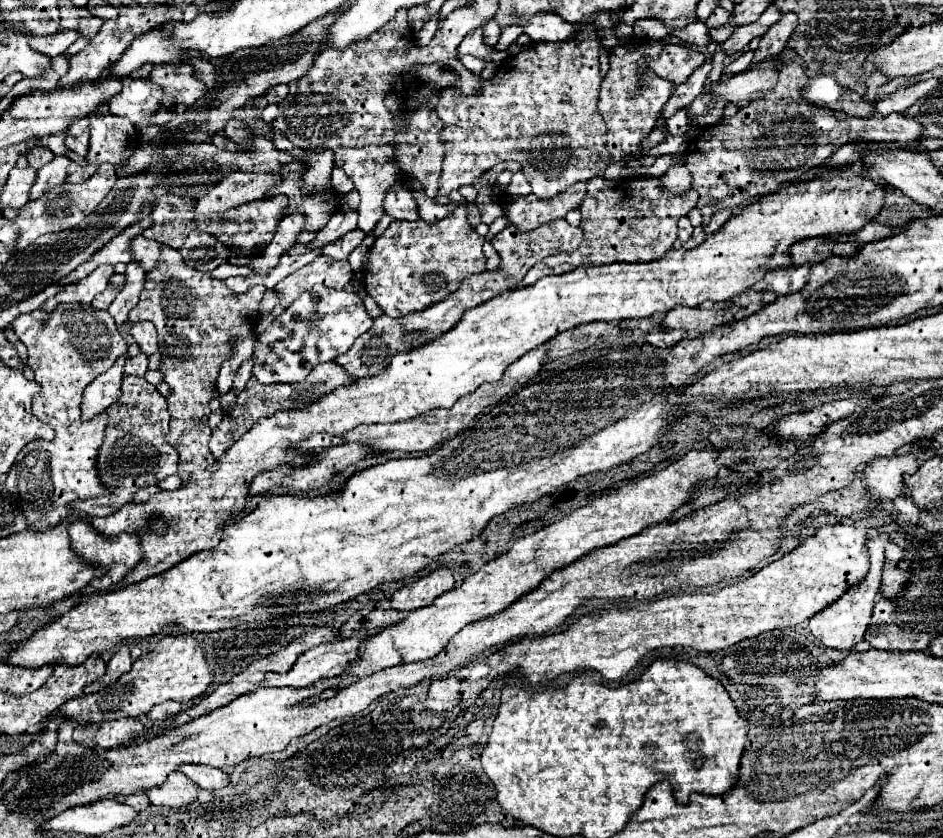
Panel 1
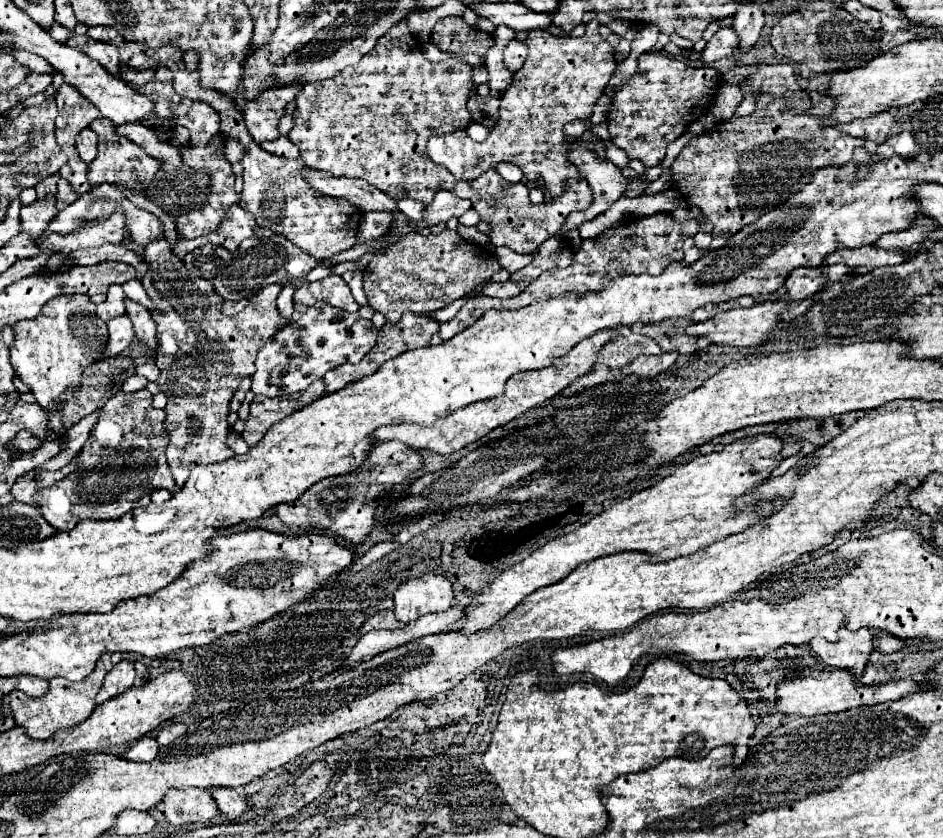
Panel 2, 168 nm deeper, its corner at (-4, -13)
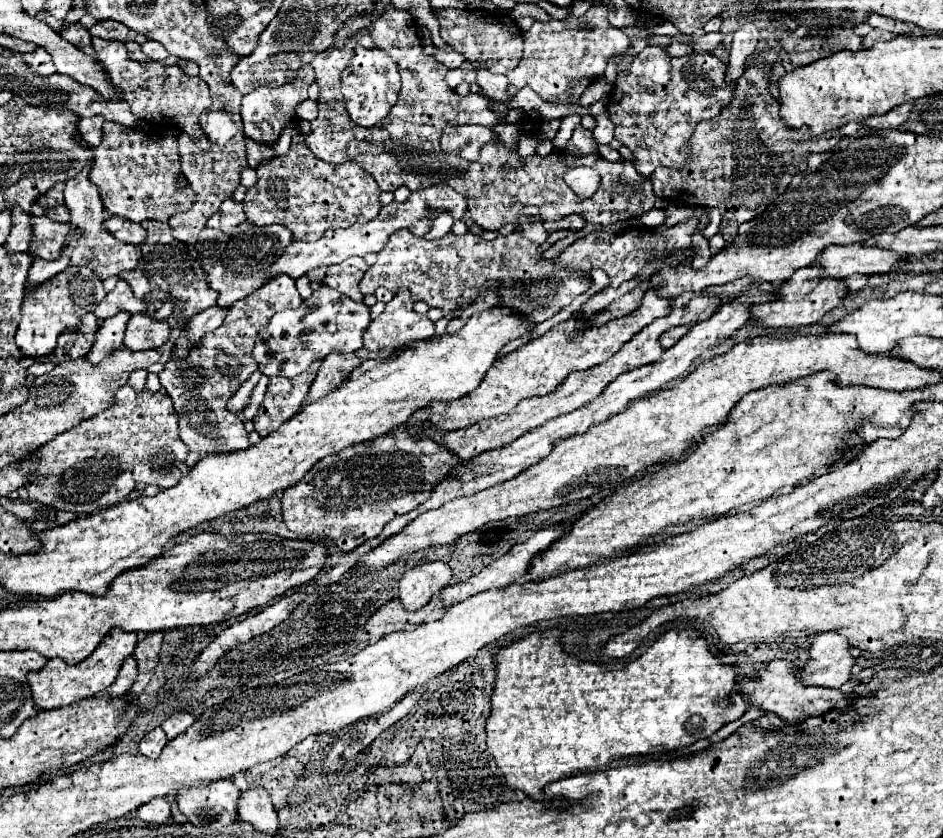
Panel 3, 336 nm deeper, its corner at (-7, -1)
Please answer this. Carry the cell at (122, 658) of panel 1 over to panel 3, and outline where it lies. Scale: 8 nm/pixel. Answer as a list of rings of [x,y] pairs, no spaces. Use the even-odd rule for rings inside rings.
[[[126,657],[126,659],[124,659],[124,663],[122,663],[120,673],[118,673],[118,677],[116,677],[116,681],[106,689],[106,697],[114,699],[114,697],[124,695],[124,693],[132,687],[132,683],[134,683],[134,679],[136,679],[136,675],[138,675],[136,659],[134,659],[134,657]]]

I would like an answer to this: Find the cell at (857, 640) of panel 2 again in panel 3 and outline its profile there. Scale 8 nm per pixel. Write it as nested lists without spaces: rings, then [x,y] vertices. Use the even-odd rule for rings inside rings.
[[[834,631],[818,633],[810,647],[810,663],[800,669],[800,681],[808,681],[808,685],[842,687],[852,677],[850,671],[856,663],[850,649],[846,637]]]

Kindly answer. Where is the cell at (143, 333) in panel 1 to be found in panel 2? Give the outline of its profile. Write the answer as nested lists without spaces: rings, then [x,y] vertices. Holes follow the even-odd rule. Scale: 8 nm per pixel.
[[[125,297],[125,307],[127,307],[127,315],[129,315],[131,323],[133,323],[135,335],[139,339],[143,339],[143,343],[151,351],[155,351],[157,349],[157,341],[155,341],[155,321],[153,321],[151,313],[143,305],[131,301],[129,297]]]

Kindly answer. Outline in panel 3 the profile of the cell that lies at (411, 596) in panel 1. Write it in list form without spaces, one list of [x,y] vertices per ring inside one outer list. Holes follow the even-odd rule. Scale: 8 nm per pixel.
[[[442,561],[422,563],[414,569],[408,569],[398,581],[402,607],[406,611],[422,609],[430,601],[430,597],[434,597],[440,589],[450,585],[450,579],[450,567]]]

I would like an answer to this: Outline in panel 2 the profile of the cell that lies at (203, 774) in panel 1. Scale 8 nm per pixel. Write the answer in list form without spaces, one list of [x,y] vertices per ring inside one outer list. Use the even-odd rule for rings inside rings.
[[[217,787],[217,789],[211,789],[217,805],[219,805],[219,811],[227,815],[229,821],[235,821],[239,819],[243,813],[247,813],[251,809],[249,805],[249,799],[247,795],[243,793],[243,789],[223,789],[223,787]]]

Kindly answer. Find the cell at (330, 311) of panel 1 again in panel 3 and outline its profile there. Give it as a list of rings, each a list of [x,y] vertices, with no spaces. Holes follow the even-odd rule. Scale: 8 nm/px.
[[[326,285],[318,287],[308,301],[296,311],[280,311],[260,333],[260,339],[254,347],[254,359],[264,375],[282,375],[296,377],[306,371],[314,361],[324,359],[330,353],[352,353],[362,347],[362,335],[370,325],[370,309],[364,303],[356,303],[336,289]]]

